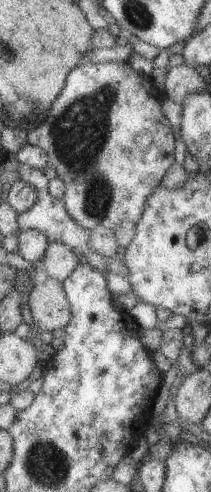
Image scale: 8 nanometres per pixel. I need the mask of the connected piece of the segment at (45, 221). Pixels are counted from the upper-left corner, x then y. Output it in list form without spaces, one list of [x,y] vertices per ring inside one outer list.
[[[21,165],[18,167],[19,177],[36,189],[37,199],[32,208],[26,212],[17,213],[18,228],[20,231],[34,229],[44,233],[49,242],[62,243],[79,258],[82,262],[89,264],[91,268],[97,270],[101,275],[107,274],[106,260],[101,254],[95,253],[95,250],[89,247],[89,231],[79,227],[68,215],[64,205],[60,200],[56,200],[49,195],[47,178],[41,171],[31,169]]]

